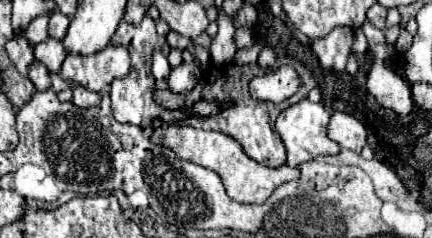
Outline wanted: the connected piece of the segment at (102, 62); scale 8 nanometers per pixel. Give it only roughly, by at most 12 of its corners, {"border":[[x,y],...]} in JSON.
{"border":[[113,46],[67,54],[59,76],[101,92],[129,72],[129,52]]}

